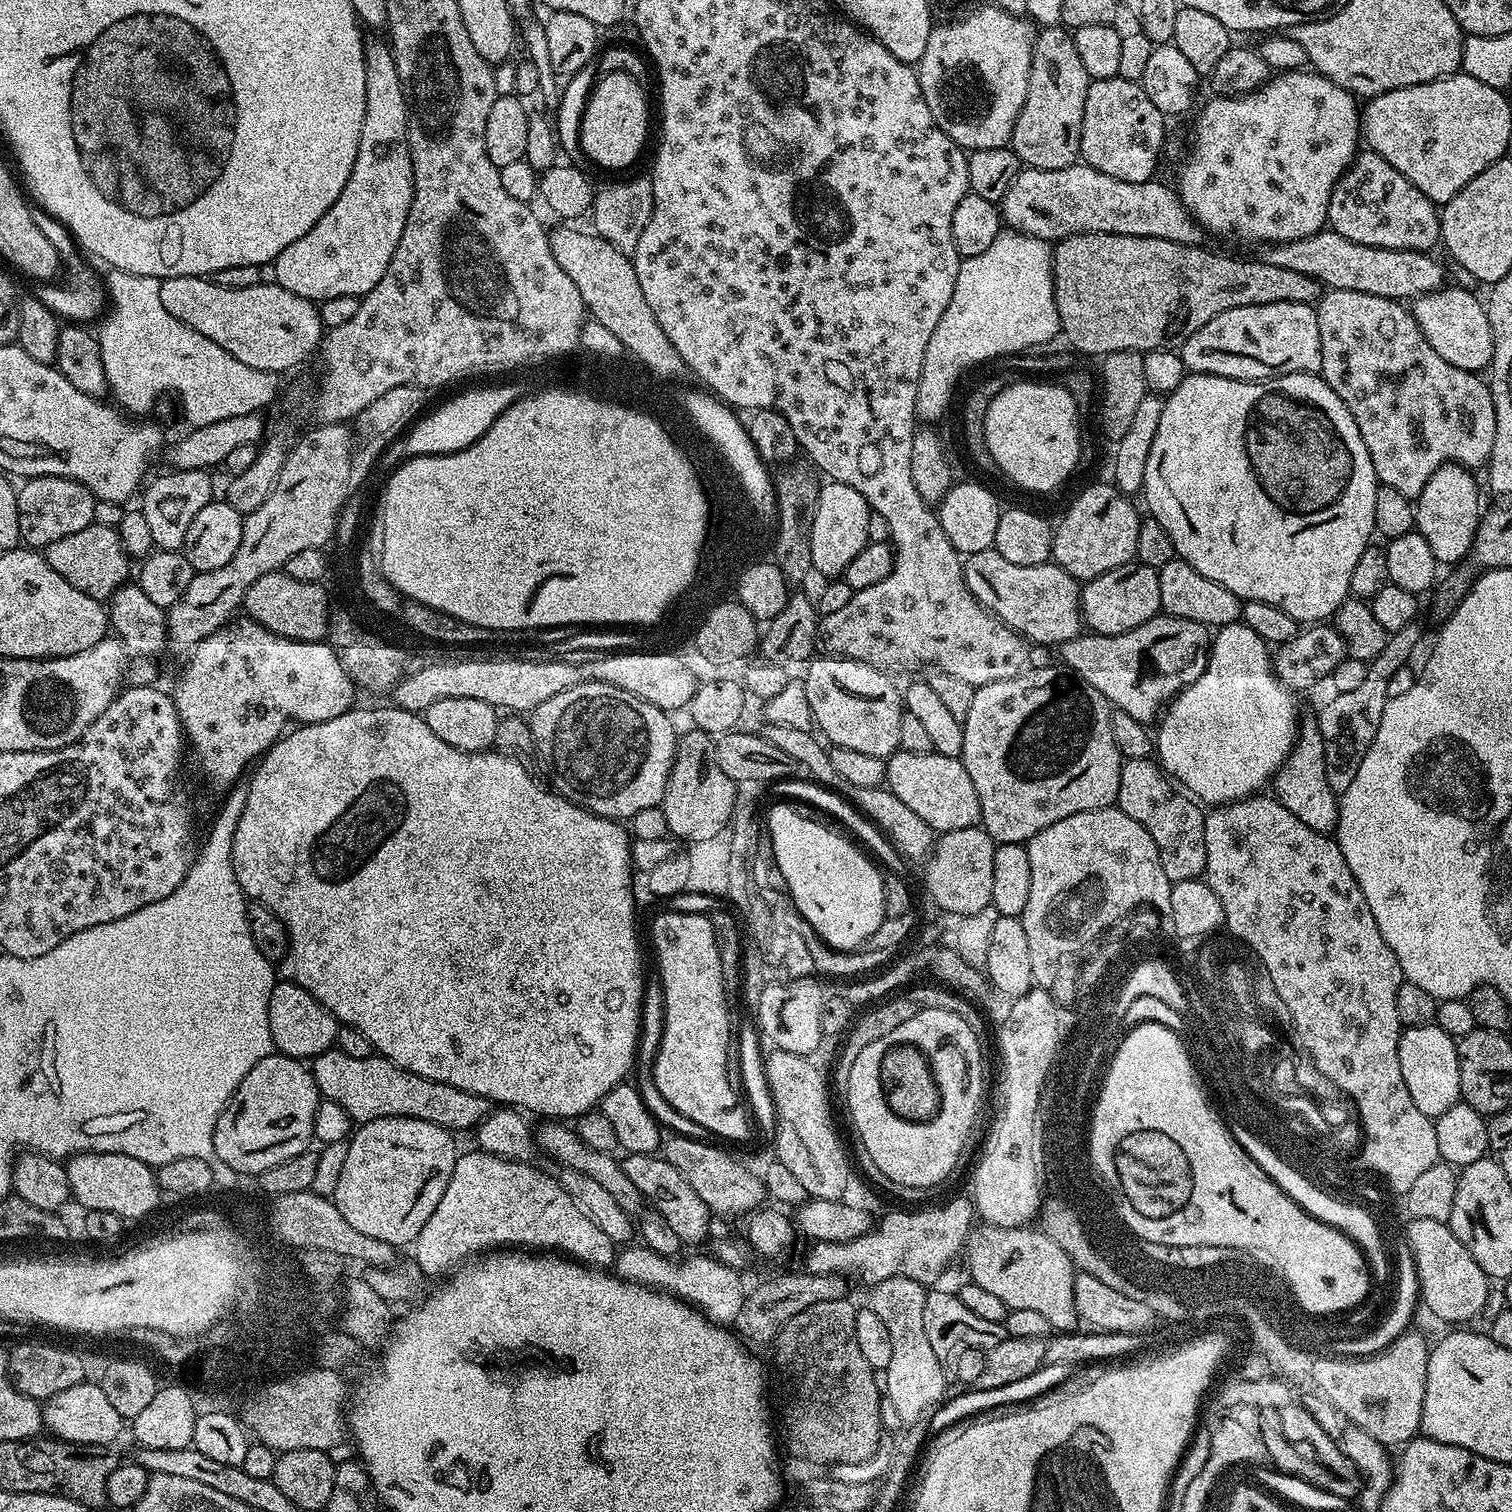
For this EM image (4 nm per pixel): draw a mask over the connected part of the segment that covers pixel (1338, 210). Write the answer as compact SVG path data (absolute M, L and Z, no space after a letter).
M1364 150L1353 160L1343 178L1332 187L1330 206L1328 207L1327 227L1331 231L1342 234L1342 238L1350 238L1350 242L1358 242L1362 246L1378 246L1386 249L1414 249L1416 251L1431 251L1434 244L1441 243L1440 213L1437 205L1432 203L1414 182L1410 182L1386 158L1377 152Z

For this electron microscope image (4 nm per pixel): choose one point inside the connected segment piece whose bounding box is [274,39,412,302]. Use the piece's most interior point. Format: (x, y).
(346, 252)

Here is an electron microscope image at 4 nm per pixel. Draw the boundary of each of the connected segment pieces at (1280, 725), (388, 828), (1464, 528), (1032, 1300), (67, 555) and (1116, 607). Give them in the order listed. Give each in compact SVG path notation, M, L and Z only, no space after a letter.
M1243 622L1227 624L1225 628L1219 629L1211 637L1208 650L1208 665L1204 668L1204 673L1179 692L1176 697L1165 707L1162 715L1159 717L1158 725L1160 729L1154 732L1154 756L1161 768L1177 785L1183 786L1197 801L1203 802L1208 806L1219 806L1230 804L1233 800L1246 800L1249 796L1255 796L1261 791L1264 783L1271 781L1276 775L1276 771L1284 764L1284 760L1290 754L1292 745L1296 742L1296 733L1298 731L1298 715L1296 716L1296 700L1293 689L1287 688L1282 681L1276 677L1273 657L1270 655L1269 645L1264 643L1250 626Z
M389 706L389 708L353 707L351 712L338 718L330 718L317 724L301 724L280 737L263 756L260 757L251 773L252 780L247 781L246 810L242 810L242 818L238 818L238 826L234 830L234 874L242 886L245 897L251 898L257 904L264 904L282 922L288 931L288 953L279 961L278 972L283 979L302 986L330 1014L336 1017L341 1025L358 1030L370 1038L373 1049L386 1060L393 1060L399 1068L418 1074L422 1078L430 1078L434 1082L442 1082L454 1086L458 1090L473 1092L484 1096L487 1100L500 1106L511 1106L525 1113L537 1112L540 1118L575 1118L583 1112L591 1112L604 1099L614 1086L625 1083L624 1076L633 1071L636 1050L640 1038L640 1009L644 999L646 976L640 973L640 944L636 941L636 900L632 897L632 840L623 823L607 820L575 804L572 800L549 790L539 788L536 780L519 764L515 755L504 756L495 750L487 752L463 752L438 738L430 726L426 726L423 715L407 712L404 708Z
M1444 464L1430 474L1430 482L1426 482L1426 486L1422 486L1422 494L1415 497L1415 531L1426 538L1430 550L1434 550L1434 558L1441 565L1459 565L1463 561L1460 559L1471 553L1482 515L1480 492L1481 485L1477 484L1475 475L1469 469L1461 464Z
M985 1223L977 1227L966 1241L968 1272L971 1283L982 1286L990 1294L1002 1298L1006 1307L1018 1310L1034 1310L1042 1314L1057 1333L1071 1333L1078 1324L1074 1306L1074 1265L1072 1260L1042 1230L1023 1228L999 1228Z
M93 522L86 526L86 530L78 530L78 534L66 534L66 538L50 542L42 555L51 568L58 570L58 574L62 574L62 578L74 586L74 590L82 590L82 594L104 602L129 579L130 557L122 546L119 531L113 525L111 528L108 524L100 523Z
M1139 562L1123 564L1118 570L1106 570L1098 578L1087 581L1080 589L1080 615L1097 636L1117 636L1150 622L1150 618L1161 615L1162 593L1158 590L1157 569Z

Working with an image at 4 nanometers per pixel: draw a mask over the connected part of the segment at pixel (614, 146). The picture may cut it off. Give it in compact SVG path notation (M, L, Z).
M605 72L595 81L580 124L580 146L591 163L593 160L604 168L624 168L639 158L644 139L648 136L648 100L640 88L643 88L641 81L630 78L624 72Z

